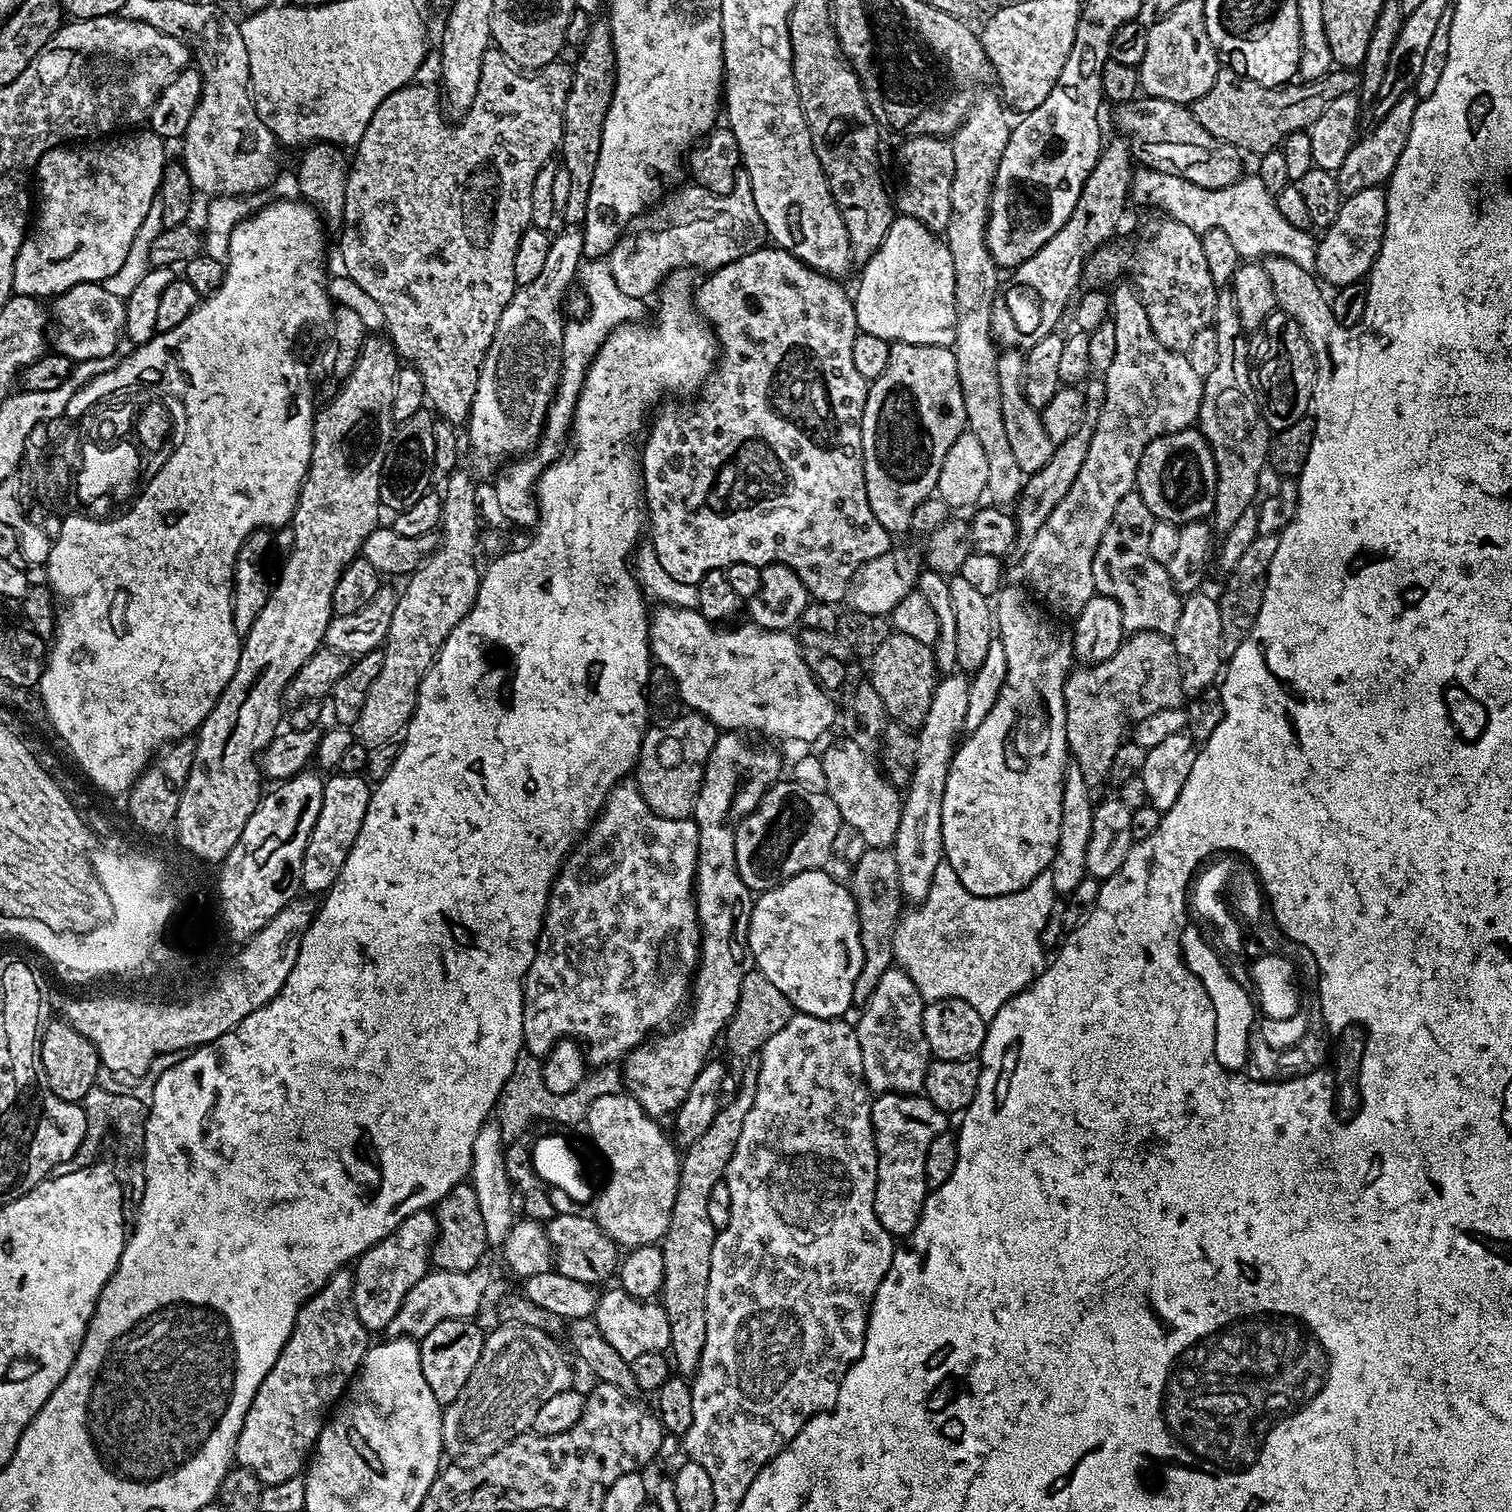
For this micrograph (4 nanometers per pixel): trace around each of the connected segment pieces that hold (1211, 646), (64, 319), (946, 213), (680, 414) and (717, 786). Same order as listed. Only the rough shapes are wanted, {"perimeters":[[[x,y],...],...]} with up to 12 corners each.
{"perimeters":[[[1183,597],[1170,637],[1185,697],[1201,696],[1222,672],[1218,600]],[[103,283],[50,304],[50,340],[74,362],[117,351],[124,300]],[[938,136],[900,148],[899,215],[947,229],[954,150]],[[707,273],[718,363],[642,448],[674,582],[785,564],[839,605],[866,498],[853,297]],[[717,735],[691,814],[700,959],[692,1013],[622,1061],[671,1117],[727,1029],[750,971],[754,893],[736,825],[780,756]]]}

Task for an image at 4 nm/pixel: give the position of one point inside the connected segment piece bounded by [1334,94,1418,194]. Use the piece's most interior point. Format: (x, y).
(1372, 158)

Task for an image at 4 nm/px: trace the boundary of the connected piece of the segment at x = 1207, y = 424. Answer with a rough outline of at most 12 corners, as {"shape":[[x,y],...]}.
{"shape":[[1216,293],[1218,363],[1198,427],[1216,463],[1210,520],[1225,534],[1257,499],[1270,429],[1249,333]]}

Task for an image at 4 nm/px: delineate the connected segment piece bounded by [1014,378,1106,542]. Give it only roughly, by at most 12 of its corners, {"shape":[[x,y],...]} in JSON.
{"shape":[[1103,379],[1083,385],[1082,422],[1024,481],[1014,505],[1021,541],[1066,498],[1106,402]]}

